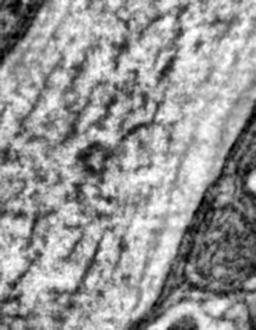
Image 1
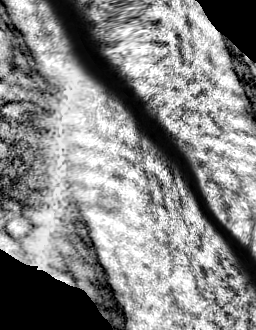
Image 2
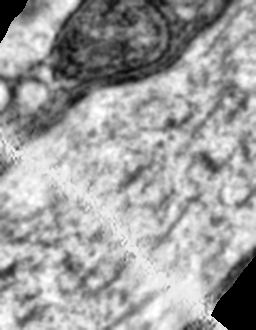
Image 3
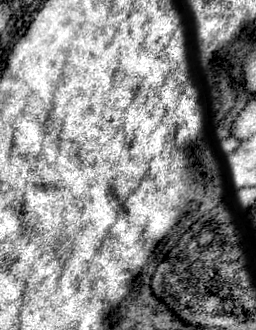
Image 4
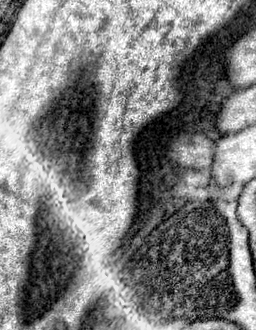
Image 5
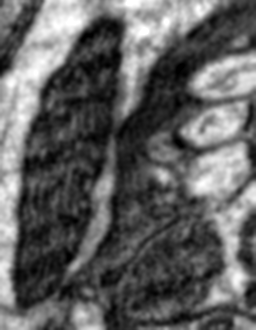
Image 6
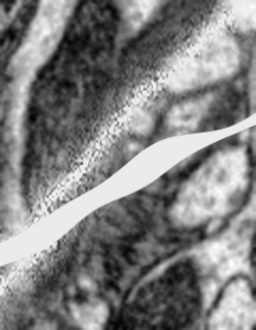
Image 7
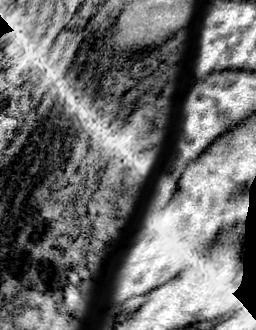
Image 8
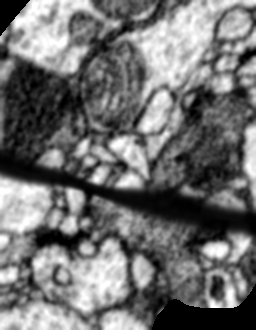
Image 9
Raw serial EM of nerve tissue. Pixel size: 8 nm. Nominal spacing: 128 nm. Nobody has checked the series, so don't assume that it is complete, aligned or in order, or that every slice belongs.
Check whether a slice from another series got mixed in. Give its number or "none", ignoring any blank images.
9

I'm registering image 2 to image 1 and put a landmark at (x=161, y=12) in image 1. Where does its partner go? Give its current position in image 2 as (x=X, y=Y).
(x=233, y=280)

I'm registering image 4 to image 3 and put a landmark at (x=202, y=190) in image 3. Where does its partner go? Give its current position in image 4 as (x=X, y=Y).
(x=55, y=168)

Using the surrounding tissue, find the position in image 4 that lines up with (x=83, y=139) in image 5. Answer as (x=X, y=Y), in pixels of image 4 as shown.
(x=110, y=141)

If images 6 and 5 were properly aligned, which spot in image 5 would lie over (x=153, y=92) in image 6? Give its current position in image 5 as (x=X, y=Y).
(x=148, y=85)

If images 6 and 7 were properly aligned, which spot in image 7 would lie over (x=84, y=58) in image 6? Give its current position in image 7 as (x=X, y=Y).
(x=70, y=50)

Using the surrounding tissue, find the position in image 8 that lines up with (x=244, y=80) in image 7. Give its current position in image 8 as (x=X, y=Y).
(x=215, y=108)

